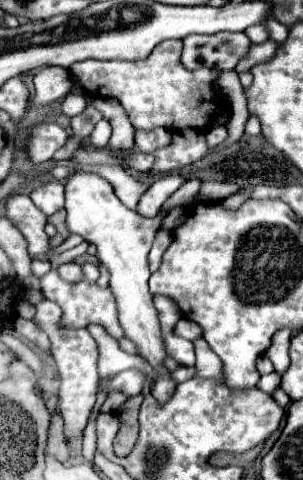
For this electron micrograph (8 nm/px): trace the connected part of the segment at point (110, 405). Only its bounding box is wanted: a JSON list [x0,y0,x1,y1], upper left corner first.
[100,391,128,413]

